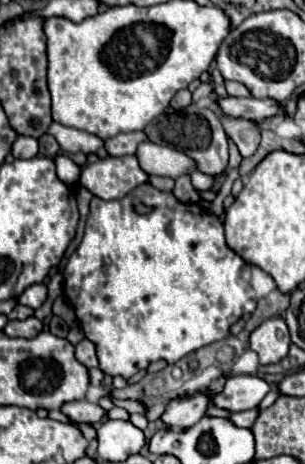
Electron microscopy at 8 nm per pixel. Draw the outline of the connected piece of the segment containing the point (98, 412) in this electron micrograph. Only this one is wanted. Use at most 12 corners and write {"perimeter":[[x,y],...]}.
{"perimeter":[[65,403],[61,411],[77,423],[97,425],[105,417],[99,403]]}

